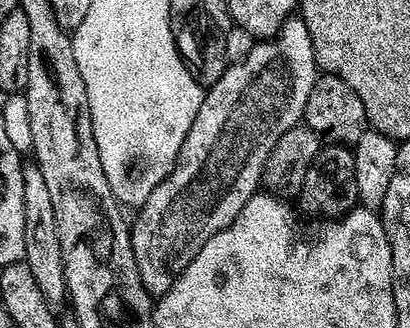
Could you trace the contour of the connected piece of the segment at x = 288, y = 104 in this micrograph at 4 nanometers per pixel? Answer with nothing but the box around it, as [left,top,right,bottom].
[132,17,319,297]

